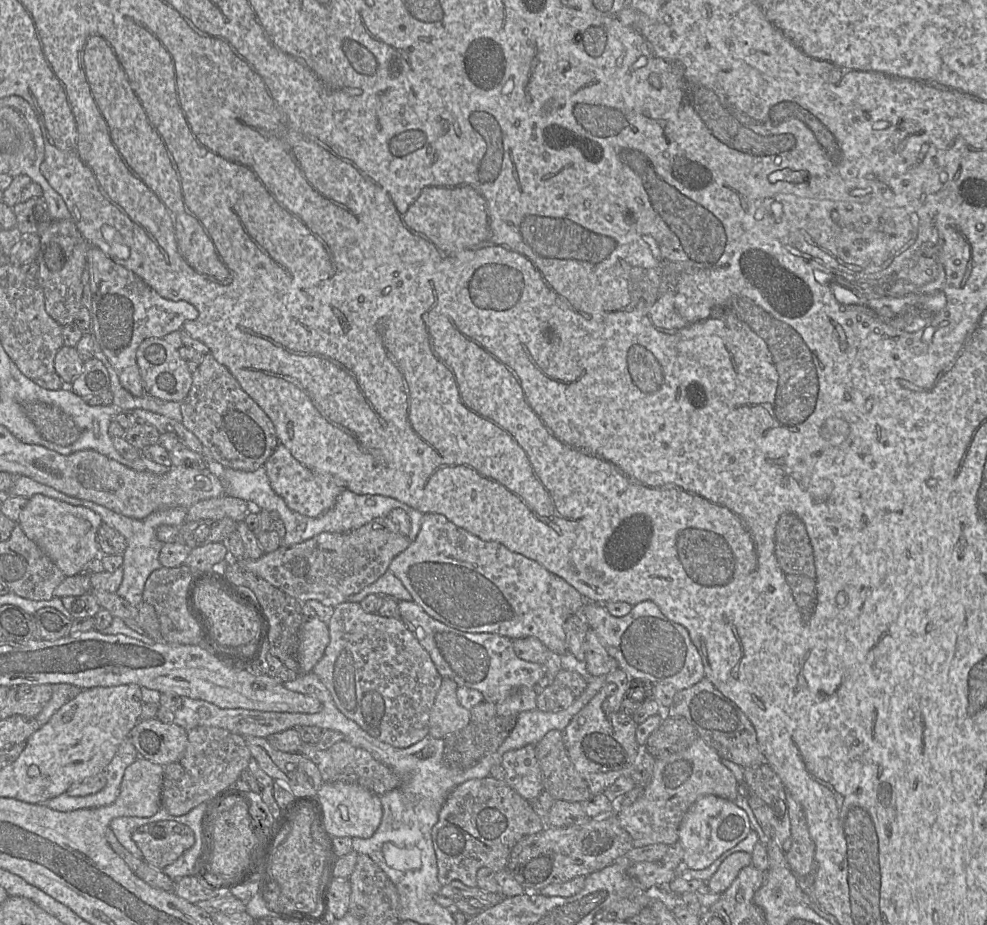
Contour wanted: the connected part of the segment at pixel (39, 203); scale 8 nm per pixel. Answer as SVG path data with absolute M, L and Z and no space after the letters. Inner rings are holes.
M43 197L18 202L13 207L16 227L23 235L41 235L53 222Z

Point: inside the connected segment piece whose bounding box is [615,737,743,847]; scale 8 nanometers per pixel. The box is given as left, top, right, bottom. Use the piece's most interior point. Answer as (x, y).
(679, 780)

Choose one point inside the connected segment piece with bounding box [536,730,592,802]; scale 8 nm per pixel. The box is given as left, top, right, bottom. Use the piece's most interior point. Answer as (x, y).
(560, 779)

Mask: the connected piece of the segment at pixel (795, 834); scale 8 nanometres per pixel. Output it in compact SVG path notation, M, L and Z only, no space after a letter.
M786 791L791 824L791 847L785 853L786 861L798 878L805 878L813 866L815 844L810 837L802 806Z

